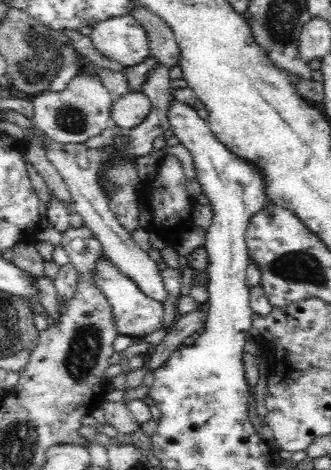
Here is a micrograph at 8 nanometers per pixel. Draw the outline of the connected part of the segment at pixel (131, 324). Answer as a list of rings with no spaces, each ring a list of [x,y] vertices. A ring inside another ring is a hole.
[[[104,255],[101,257],[96,262],[94,285],[107,298],[113,310],[113,323],[118,334],[124,334],[124,336],[130,337],[145,337],[162,328],[162,316],[165,314],[163,304],[142,293],[138,285],[128,276],[121,274],[120,270],[109,258],[106,258]]]

